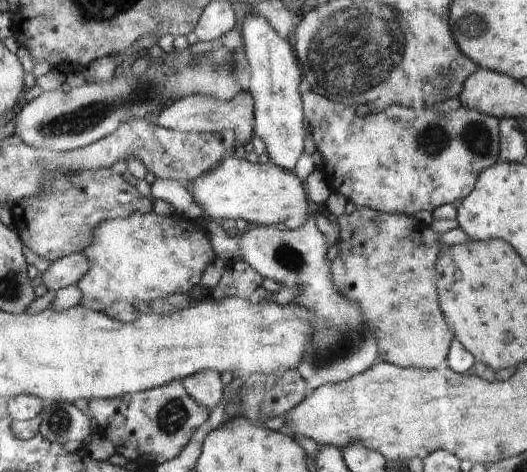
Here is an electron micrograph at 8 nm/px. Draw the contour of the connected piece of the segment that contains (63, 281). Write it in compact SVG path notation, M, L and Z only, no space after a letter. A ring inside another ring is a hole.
M78 252L54 261L40 276L47 290L56 292L58 289L76 285L88 272L89 259L83 252Z

